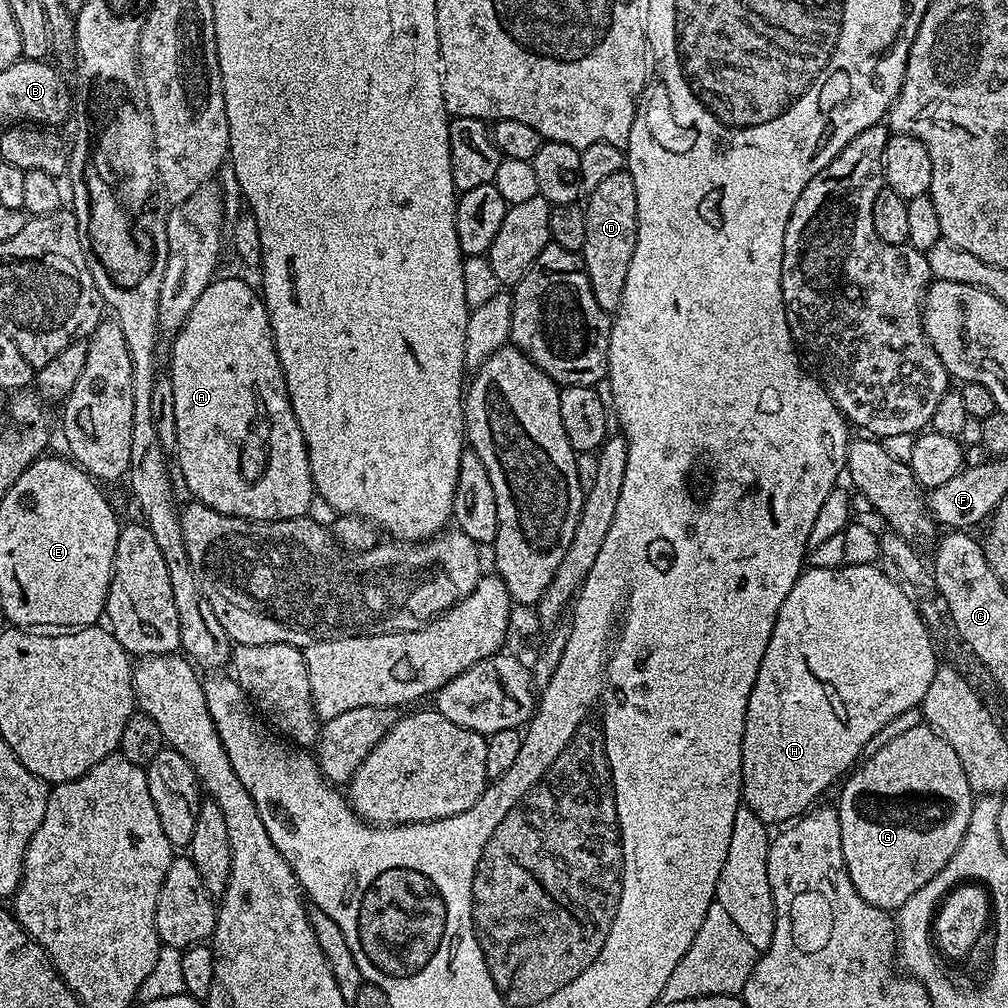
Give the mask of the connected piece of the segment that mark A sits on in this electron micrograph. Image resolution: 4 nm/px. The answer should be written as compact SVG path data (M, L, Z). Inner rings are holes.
M213 279L211 284L202 290L202 298L194 302L194 310L186 318L179 332L175 333L172 344L172 373L170 379L174 386L174 415L178 421L178 442L174 453L174 464L180 467L184 475L184 484L193 492L195 499L201 504L210 506L215 512L227 516L240 516L243 520L294 520L308 511L314 495L308 447L302 438L302 430L298 426L298 418L294 418L292 403L288 397L288 387L280 359L276 353L276 343L272 341L272 327L268 317L268 307L263 299L244 280Z

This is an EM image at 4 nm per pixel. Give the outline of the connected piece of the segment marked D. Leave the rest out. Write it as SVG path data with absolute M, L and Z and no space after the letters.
M627 170L609 174L587 193L586 200L587 197L588 204L583 205L586 214L586 242L582 253L582 267L590 278L590 290L594 290L594 298L598 298L598 306L602 306L604 312L612 314L619 309L622 302L622 290L626 286L626 270L630 266L630 258L634 258L638 226L638 198L634 178Z

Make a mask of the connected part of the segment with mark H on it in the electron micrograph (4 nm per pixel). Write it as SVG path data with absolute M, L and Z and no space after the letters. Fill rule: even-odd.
M844 564L839 568L808 568L801 571L790 594L786 594L786 602L782 602L782 610L778 610L778 618L774 622L774 630L770 634L770 642L762 658L762 666L758 666L758 678L754 682L754 690L750 690L742 738L743 803L750 810L754 810L754 814L758 814L758 818L762 818L769 826L775 826L775 824L784 826L803 816L819 801L816 799L836 779L839 781L845 774L853 771L854 765L864 756L866 742L870 742L870 738L874 738L874 734L878 734L878 730L882 730L882 726L886 726L890 718L898 718L898 714L903 714L905 710L917 707L921 703L938 665L936 652L938 653L937 645L933 641L931 632L924 625L924 620L920 617L917 601L915 599L912 601L880 569L880 566Z

